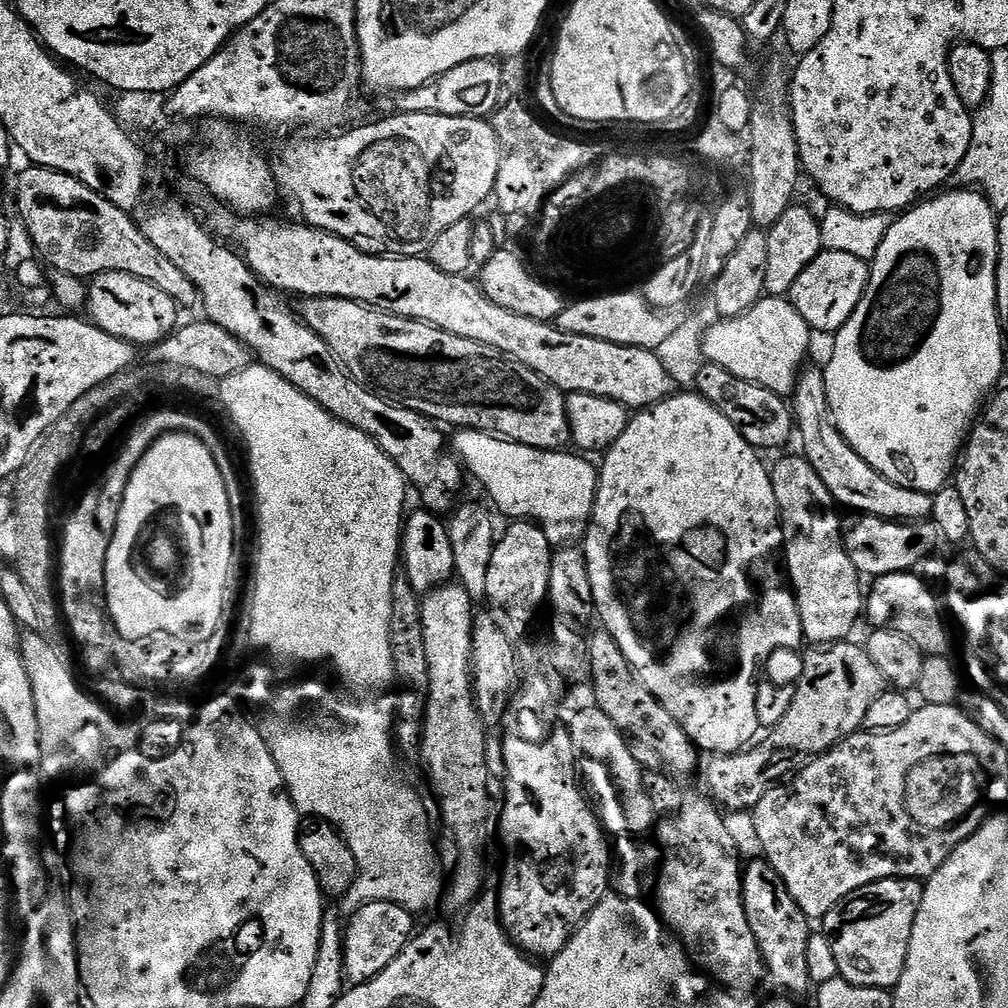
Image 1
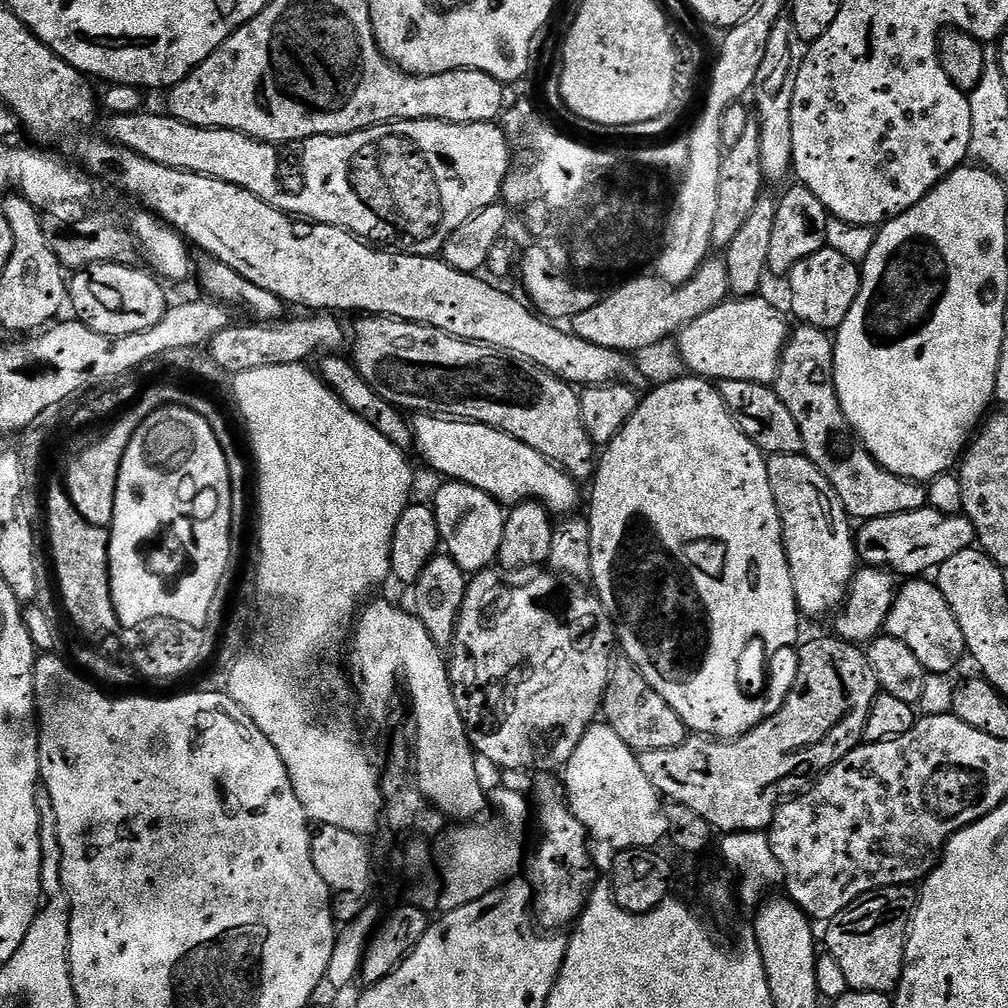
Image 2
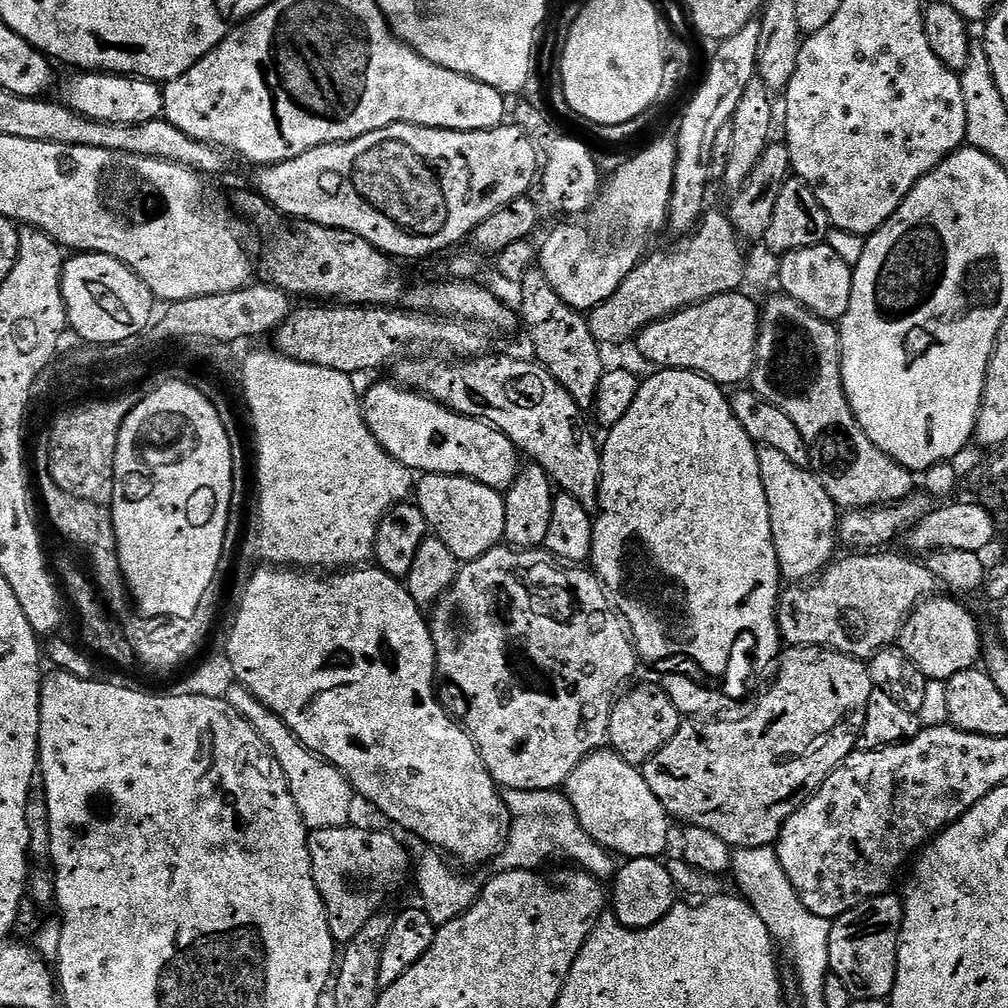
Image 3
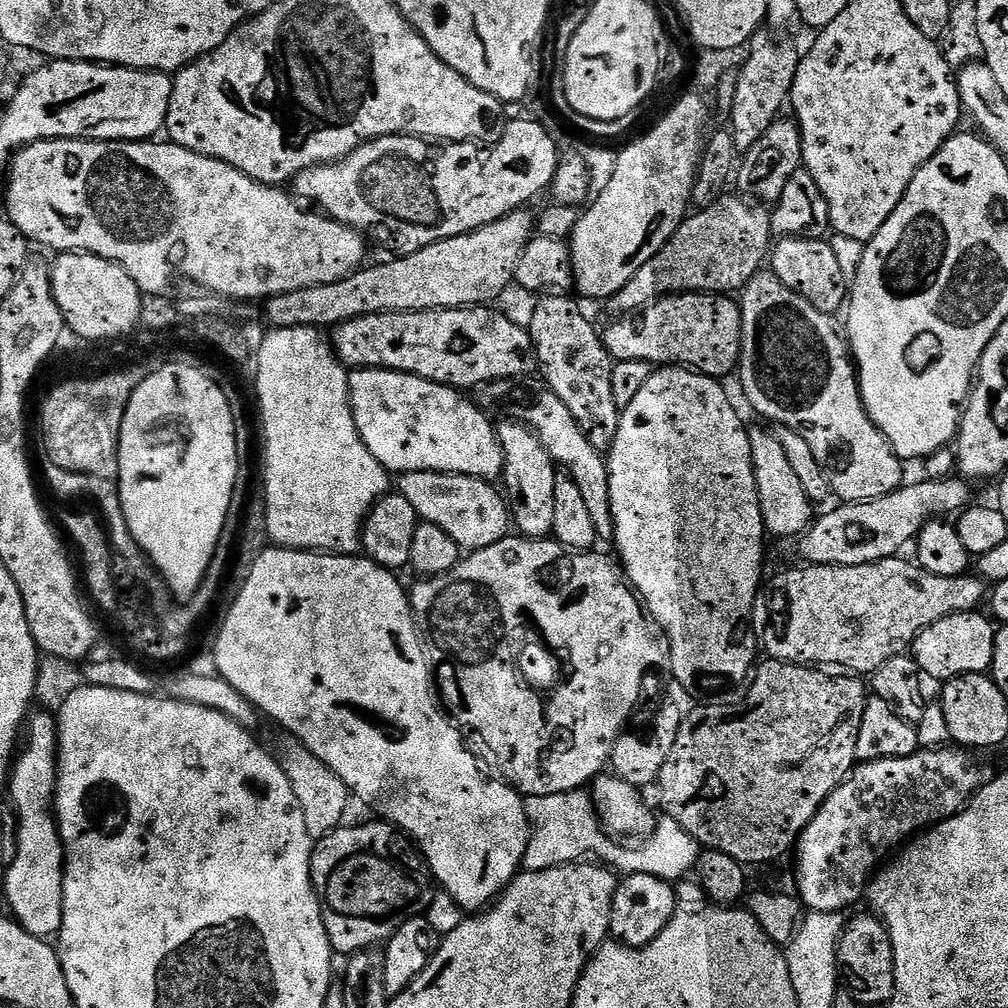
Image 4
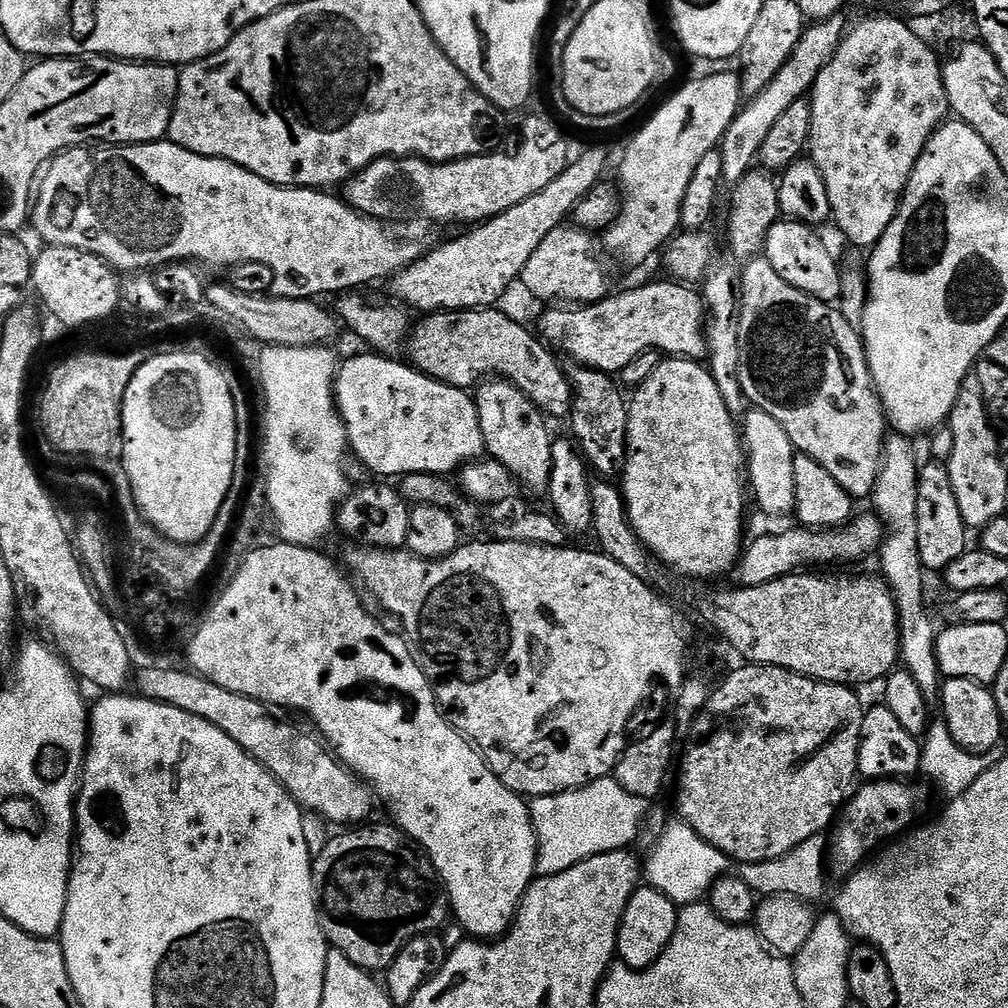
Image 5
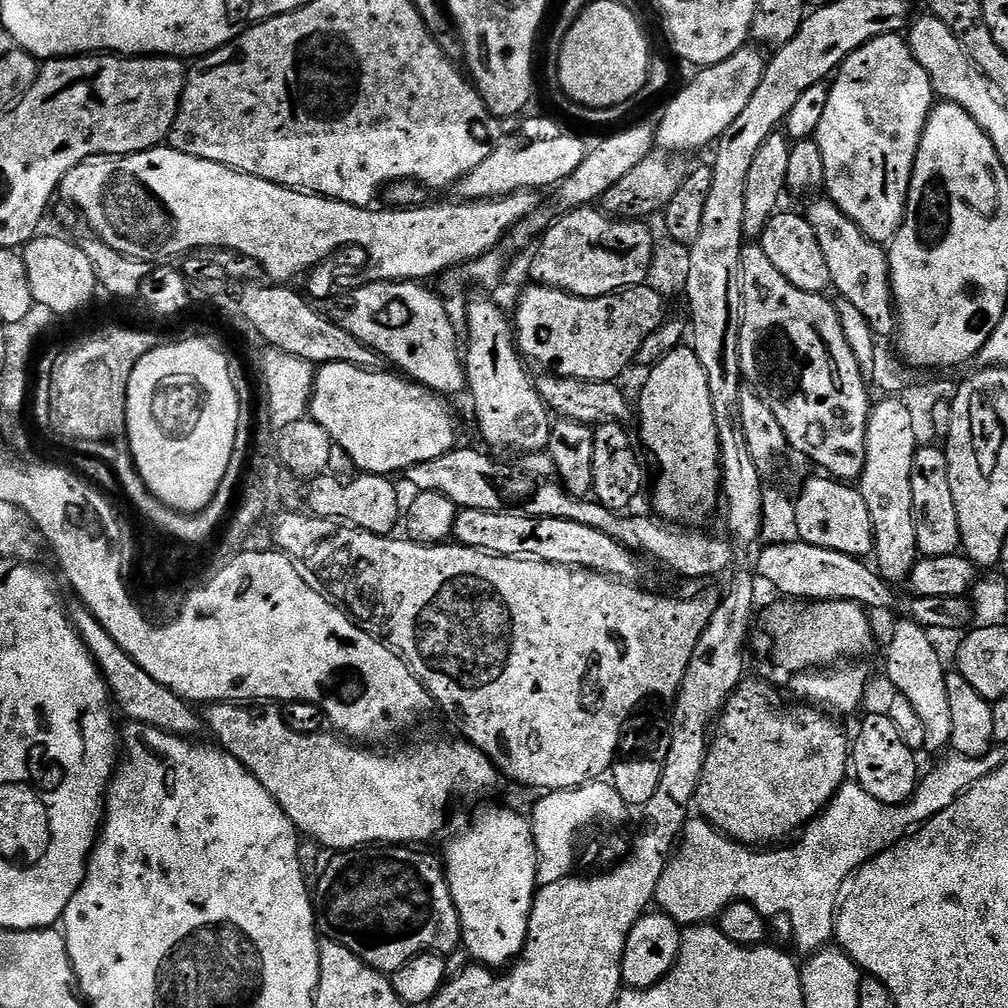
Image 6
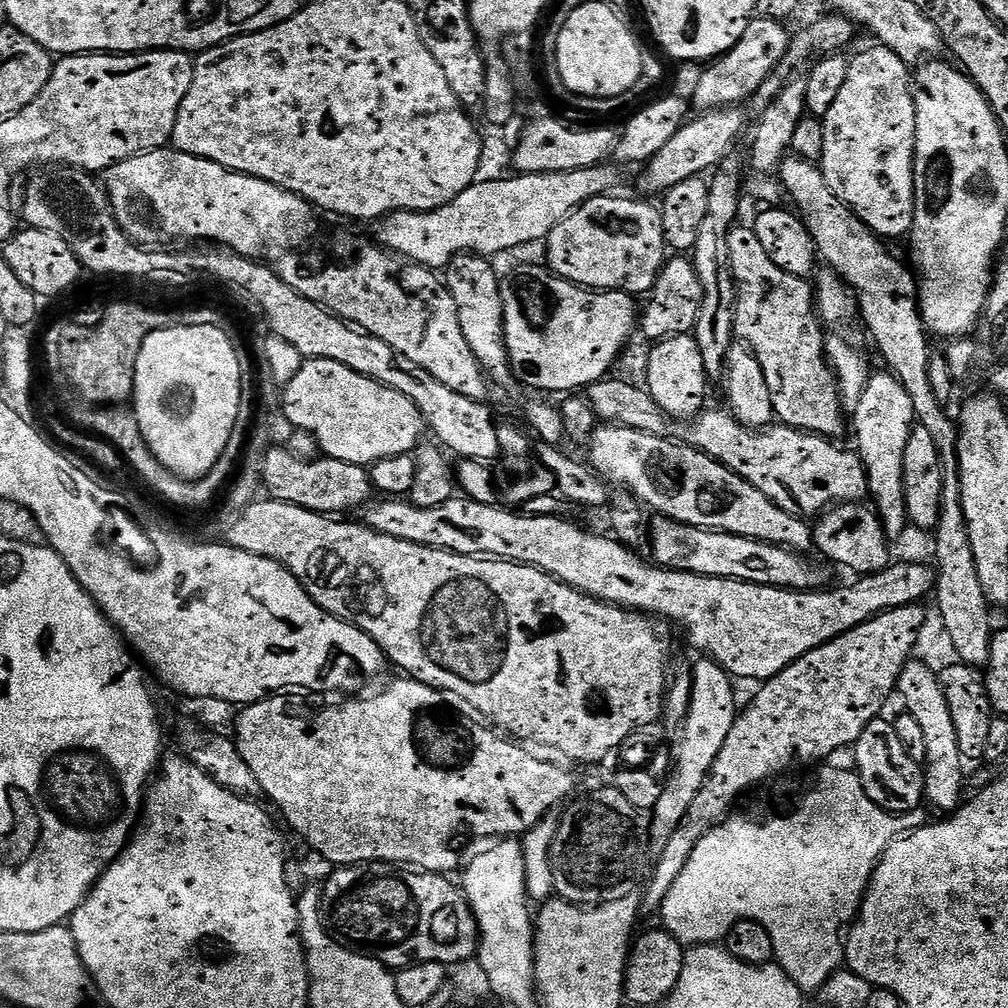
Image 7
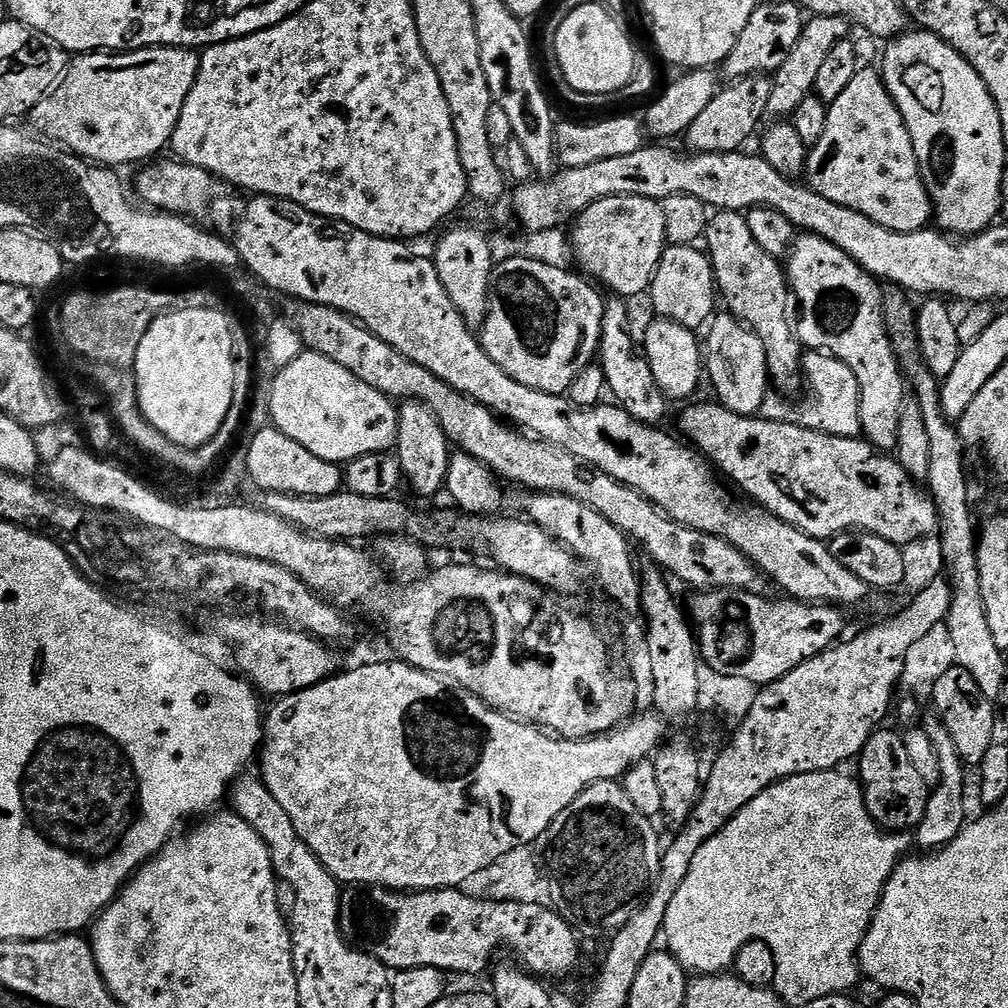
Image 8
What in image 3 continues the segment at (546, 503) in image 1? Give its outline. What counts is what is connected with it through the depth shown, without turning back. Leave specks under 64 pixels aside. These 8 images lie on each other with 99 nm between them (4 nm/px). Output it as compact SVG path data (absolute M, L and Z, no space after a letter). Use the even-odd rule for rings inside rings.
M395 382L376 384L362 396L364 417L378 442L413 473L465 476L497 490L511 488L520 473L522 456L498 429L483 420L453 412L445 404L409 392Z

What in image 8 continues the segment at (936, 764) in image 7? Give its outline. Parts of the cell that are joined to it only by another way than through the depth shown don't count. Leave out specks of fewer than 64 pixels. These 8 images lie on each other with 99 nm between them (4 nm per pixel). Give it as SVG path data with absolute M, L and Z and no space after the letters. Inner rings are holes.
M933 718L930 722L927 721L926 727L930 734L930 742L934 742L934 750L938 750L938 766L942 766L942 774L938 783L931 789L926 814L922 818L920 827L914 832L914 844L920 850L935 850L944 848L950 842L954 842L954 838L958 838L958 834L964 829L964 825L969 823L968 807L970 804L963 796L966 765L960 759L954 738L950 736L943 721L939 718Z

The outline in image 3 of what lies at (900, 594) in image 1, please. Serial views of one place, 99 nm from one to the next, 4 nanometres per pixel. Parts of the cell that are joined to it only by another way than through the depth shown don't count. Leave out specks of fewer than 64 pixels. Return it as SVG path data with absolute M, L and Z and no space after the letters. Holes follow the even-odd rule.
M939 596L925 600L908 615L898 647L929 680L946 682L954 678L954 674L962 674L962 670L977 667L979 660L976 659L979 656L981 659L982 644L980 648L980 624L972 617L971 610L963 608L956 600Z

